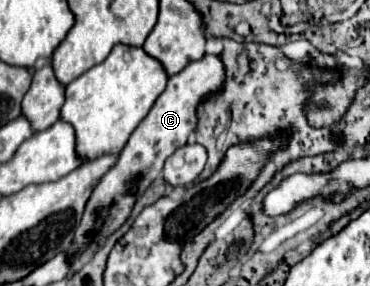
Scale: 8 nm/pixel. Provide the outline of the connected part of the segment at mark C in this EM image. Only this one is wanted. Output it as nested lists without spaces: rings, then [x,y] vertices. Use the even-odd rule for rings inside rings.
[[[203,56],[197,62],[191,62],[179,74],[167,80],[167,88],[161,92],[149,114],[141,120],[141,124],[129,136],[125,148],[119,152],[115,166],[99,180],[91,198],[87,200],[81,224],[75,232],[75,238],[67,250],[69,264],[81,260],[93,248],[99,246],[101,240],[111,236],[119,226],[123,226],[139,200],[145,188],[159,176],[165,160],[181,146],[187,144],[187,136],[193,132],[197,124],[197,102],[211,94],[213,90],[221,90],[221,82],[225,80],[225,66],[221,66],[219,56]],[[133,182],[137,182],[137,190],[133,192]]]

